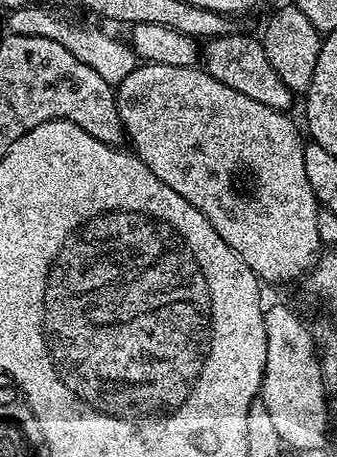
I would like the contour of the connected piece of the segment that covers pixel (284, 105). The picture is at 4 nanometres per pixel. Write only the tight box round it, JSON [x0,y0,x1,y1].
[201,33,295,112]

